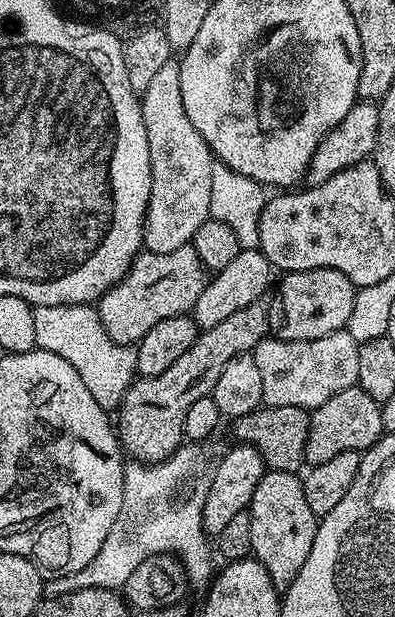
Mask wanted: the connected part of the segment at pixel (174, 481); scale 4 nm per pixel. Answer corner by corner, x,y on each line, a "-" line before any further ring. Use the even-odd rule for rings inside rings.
183,445
159,463
127,462
122,511
100,553
96,553
80,573
53,576
48,583
49,590
55,595
93,587
118,591
139,568
140,561
148,561
153,555
173,555
182,563
187,580
205,588
211,582
216,566
212,543
202,520
208,486
208,463
206,467
202,449
198,445

